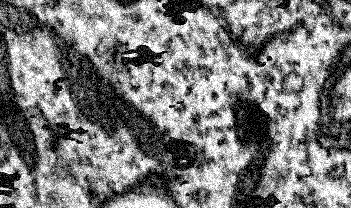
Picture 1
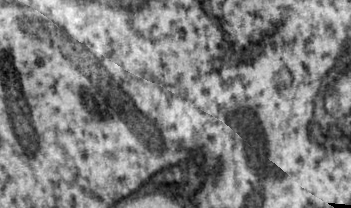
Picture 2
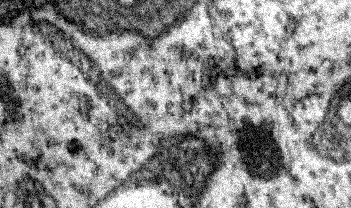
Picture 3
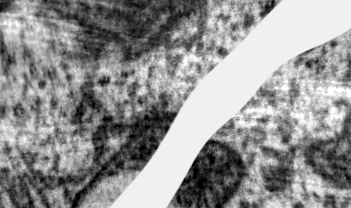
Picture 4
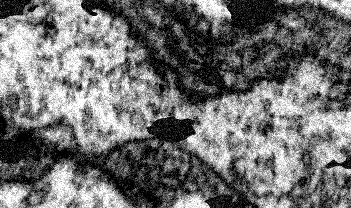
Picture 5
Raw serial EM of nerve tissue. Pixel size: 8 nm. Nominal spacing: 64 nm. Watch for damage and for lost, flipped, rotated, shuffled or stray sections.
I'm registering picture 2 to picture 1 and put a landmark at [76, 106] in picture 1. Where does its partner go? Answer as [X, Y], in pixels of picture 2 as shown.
[85, 113]

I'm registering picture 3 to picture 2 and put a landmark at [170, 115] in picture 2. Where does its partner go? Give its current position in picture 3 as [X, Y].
[161, 108]

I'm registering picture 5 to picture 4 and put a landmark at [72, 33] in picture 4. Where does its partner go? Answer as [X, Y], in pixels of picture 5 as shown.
[259, 56]

